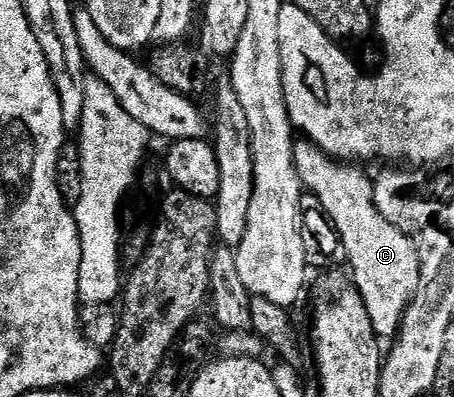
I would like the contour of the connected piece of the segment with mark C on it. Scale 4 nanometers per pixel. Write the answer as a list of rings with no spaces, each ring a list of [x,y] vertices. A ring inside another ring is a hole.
[[[308,140],[295,143],[294,163],[303,187],[309,193],[314,193],[320,200],[325,214],[338,233],[340,245],[347,257],[347,265],[352,270],[350,271],[351,281],[360,292],[361,299],[364,300],[369,319],[372,320],[373,330],[378,334],[379,339],[393,339],[402,325],[403,312],[409,306],[421,282],[421,262],[413,239],[384,220],[379,209],[376,208],[373,179],[360,171],[363,169],[341,164]]]

